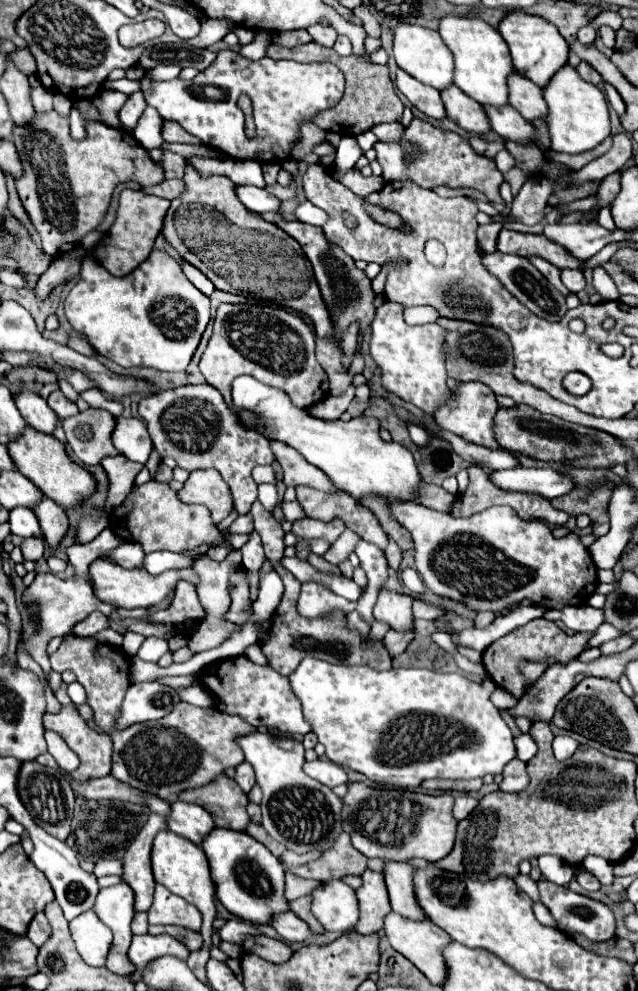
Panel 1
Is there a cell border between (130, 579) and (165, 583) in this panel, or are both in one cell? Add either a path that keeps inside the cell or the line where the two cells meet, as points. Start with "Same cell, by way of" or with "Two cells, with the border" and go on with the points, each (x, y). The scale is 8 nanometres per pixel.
Same cell, by way of (147, 585)

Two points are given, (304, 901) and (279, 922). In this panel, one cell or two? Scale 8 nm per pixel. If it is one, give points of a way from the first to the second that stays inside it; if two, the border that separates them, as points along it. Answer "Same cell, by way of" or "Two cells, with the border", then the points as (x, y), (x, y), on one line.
Two cells, with the border (290, 911), (293, 911), (299, 918), (301, 918), (301, 920), (304, 920), (307, 923), (307, 926), (310, 928), (310, 931), (313, 935)

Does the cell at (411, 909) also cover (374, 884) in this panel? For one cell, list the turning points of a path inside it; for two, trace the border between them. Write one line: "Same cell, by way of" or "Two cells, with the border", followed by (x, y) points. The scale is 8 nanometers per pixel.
Two cells, with the border (382, 873), (383, 878), (385, 879), (385, 886), (387, 887), (387, 894), (389, 897), (389, 902), (392, 911)

